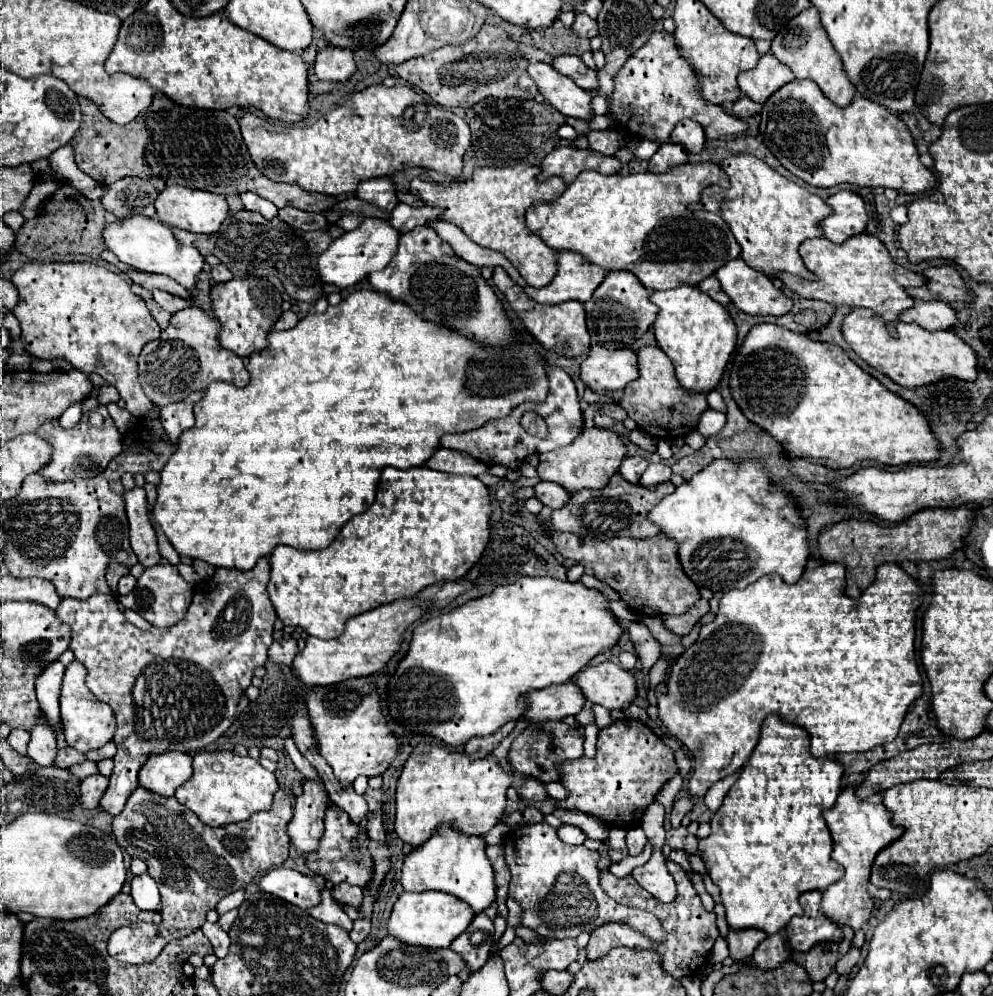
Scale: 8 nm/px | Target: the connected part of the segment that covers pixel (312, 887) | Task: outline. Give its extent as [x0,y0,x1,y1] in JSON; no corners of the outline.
[259,867,321,909]

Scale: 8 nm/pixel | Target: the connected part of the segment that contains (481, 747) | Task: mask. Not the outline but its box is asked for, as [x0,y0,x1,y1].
[465,733,501,759]

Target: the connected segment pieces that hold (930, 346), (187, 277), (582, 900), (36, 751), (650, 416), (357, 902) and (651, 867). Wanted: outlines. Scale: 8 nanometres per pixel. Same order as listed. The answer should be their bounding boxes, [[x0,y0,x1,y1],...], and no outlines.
[[843,309,977,387],[103,215,203,289],[503,821,665,939],[27,725,57,767],[619,345,707,441],[325,883,363,907],[631,847,677,903]]

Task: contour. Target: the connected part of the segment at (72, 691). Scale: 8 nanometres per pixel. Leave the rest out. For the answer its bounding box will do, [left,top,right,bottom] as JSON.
[61,661,117,753]

